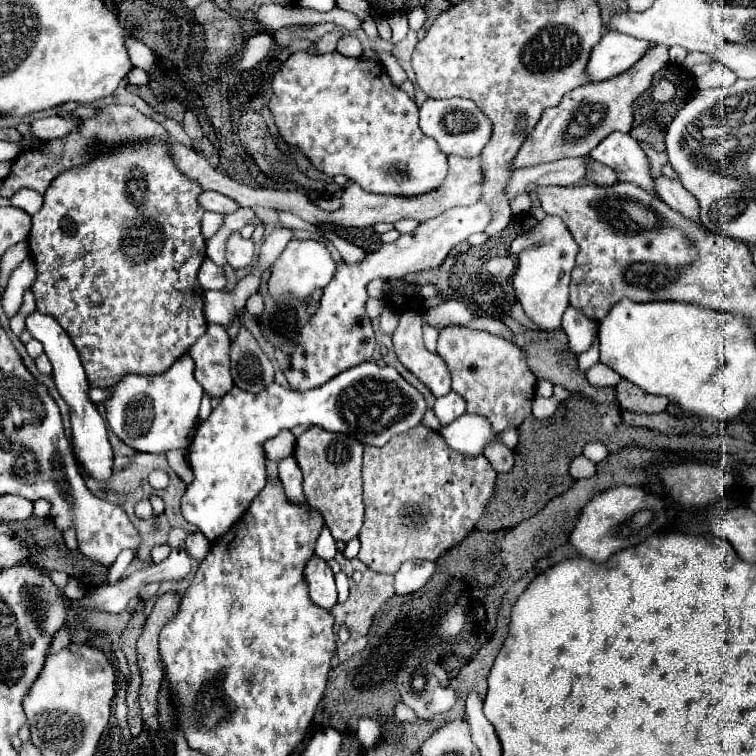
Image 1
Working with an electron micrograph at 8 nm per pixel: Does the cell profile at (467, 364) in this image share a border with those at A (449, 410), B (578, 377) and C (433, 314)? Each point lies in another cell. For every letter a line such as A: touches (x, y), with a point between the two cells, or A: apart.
A: touches (461, 397)
B: touches (525, 357)
C: touches (452, 324)

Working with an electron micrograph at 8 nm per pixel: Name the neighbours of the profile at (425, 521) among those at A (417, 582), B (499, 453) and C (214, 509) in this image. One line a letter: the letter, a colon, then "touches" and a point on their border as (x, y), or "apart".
A: touches (412, 559)
B: touches (490, 463)
C: touches (392, 437)

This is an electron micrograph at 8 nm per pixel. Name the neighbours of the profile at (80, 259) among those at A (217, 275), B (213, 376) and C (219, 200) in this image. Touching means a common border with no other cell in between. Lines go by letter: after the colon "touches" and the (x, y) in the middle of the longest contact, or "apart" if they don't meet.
A: touches (197, 275)
B: touches (197, 338)
C: touches (198, 203)

